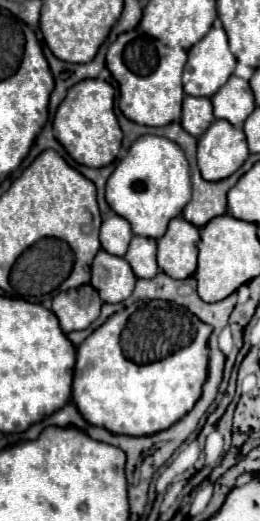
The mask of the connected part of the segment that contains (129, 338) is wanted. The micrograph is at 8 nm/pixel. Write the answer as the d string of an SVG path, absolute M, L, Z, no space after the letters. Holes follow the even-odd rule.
M138 302L136 306L124 308L122 312L116 312L114 316L110 316L100 328L96 328L82 344L74 346L76 350L76 362L74 362L74 374L72 374L72 400L76 404L76 408L80 410L80 414L84 414L84 420L92 426L102 426L106 430L110 430L112 434L124 434L124 436L150 436L156 434L160 430L168 430L172 424L176 424L184 414L188 414L188 410L192 410L192 406L198 402L200 392L202 392L202 384L206 380L206 370L208 370L208 336L212 334L212 328L208 324L204 324L200 318L196 318L192 312L188 312L182 306L170 304L170 302ZM124 350L172 350L172 354L168 354L168 358L156 358L156 362L132 362L132 358L128 358L128 354L124 354Z

